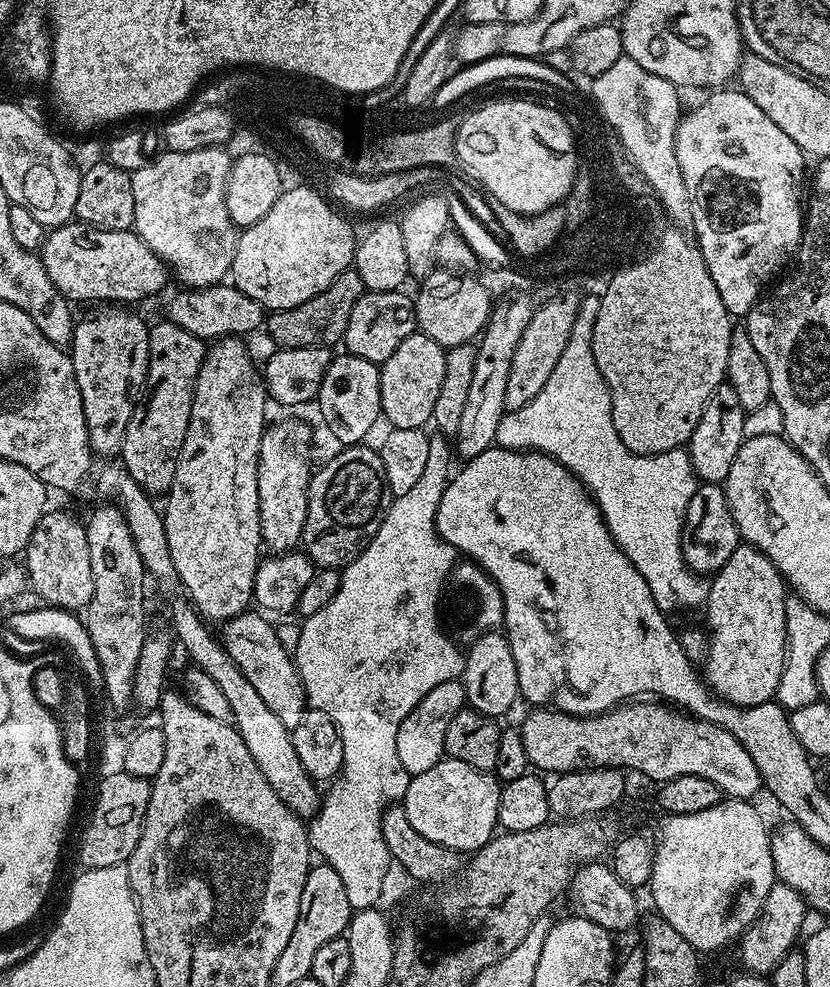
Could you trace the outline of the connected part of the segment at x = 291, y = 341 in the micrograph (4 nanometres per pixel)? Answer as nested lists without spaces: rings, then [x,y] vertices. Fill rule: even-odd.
[[[349,270],[338,274],[326,290],[314,294],[302,306],[294,306],[290,310],[271,313],[266,320],[266,329],[272,335],[272,340],[276,343],[277,349],[281,348],[332,348],[343,341],[346,334],[346,325],[350,322],[350,314],[354,311],[354,306],[358,303],[358,298],[362,298],[365,292],[362,278],[354,270]]]

